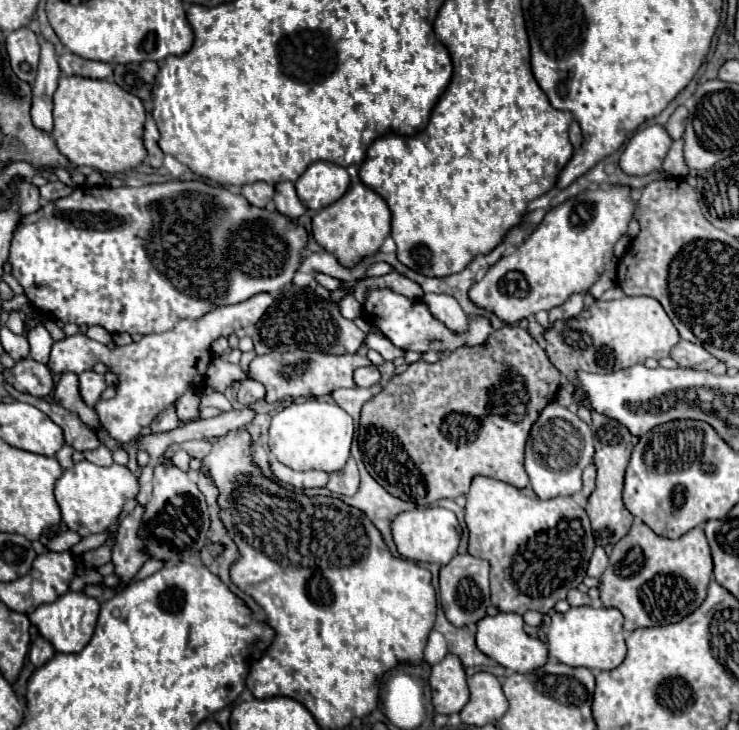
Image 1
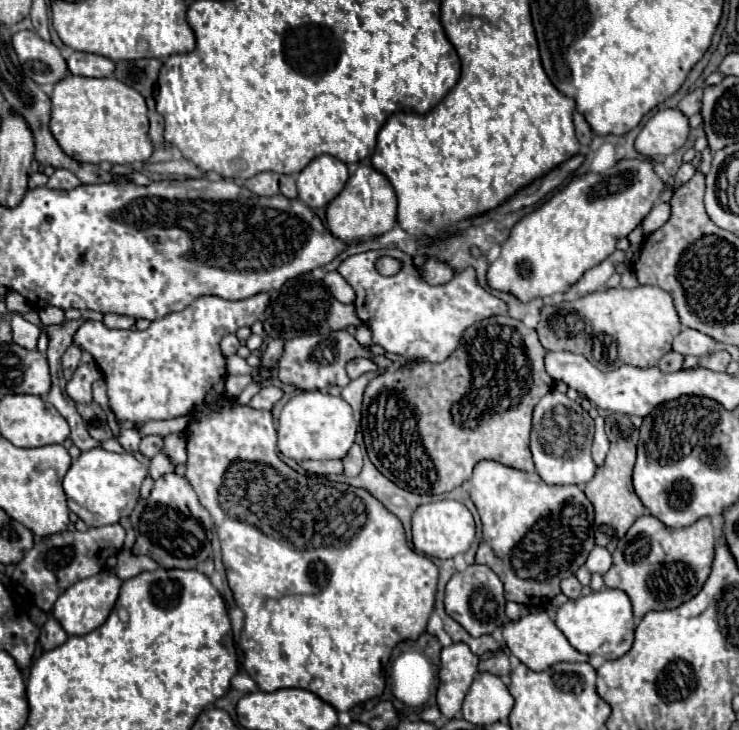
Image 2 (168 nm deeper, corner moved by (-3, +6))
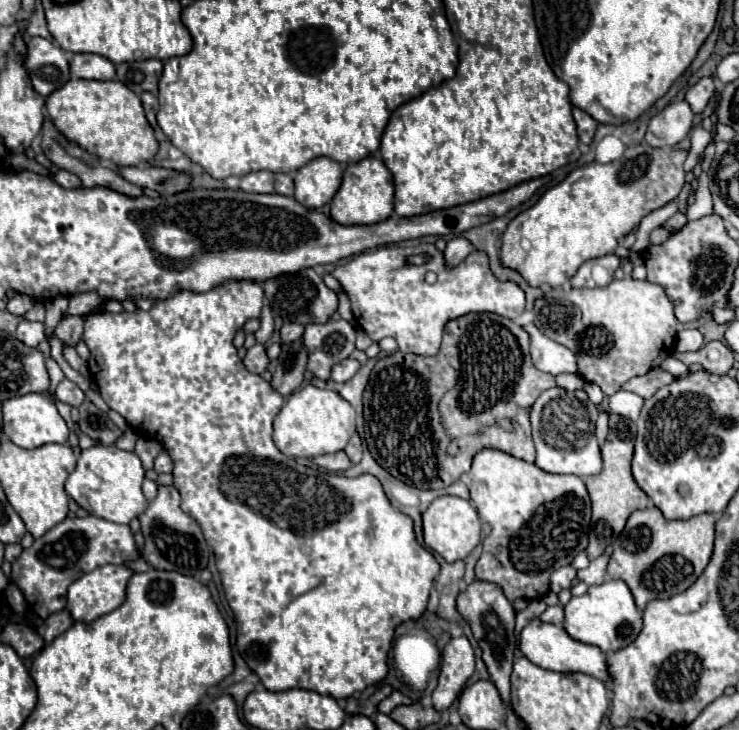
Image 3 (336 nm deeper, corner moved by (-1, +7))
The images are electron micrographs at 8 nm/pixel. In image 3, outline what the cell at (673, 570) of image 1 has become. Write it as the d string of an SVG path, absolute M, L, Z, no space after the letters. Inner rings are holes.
M657 506L635 510L625 530L613 542L611 562L607 572L611 578L621 578L635 598L639 610L655 598L671 598L685 592L705 570L713 552L715 516L699 514L689 520L665 520Z

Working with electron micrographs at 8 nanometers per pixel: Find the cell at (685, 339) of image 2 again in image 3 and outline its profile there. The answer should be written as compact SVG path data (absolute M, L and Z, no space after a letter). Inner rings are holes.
M683 328L679 330L675 338L675 350L679 352L689 352L689 350L699 350L703 346L703 336L697 328Z

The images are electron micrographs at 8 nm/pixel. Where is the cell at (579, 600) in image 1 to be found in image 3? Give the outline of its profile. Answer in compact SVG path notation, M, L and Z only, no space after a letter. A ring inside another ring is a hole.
M563 566L551 574L551 592L559 592L563 588L571 588L571 582L575 578L575 568L573 566Z

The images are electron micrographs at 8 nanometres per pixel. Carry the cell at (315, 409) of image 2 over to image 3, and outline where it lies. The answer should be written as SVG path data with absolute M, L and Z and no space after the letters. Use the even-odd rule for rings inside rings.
M303 386L295 390L285 406L273 420L273 442L291 458L315 458L321 454L339 452L347 446L355 434L355 410L333 390L321 390L317 386Z

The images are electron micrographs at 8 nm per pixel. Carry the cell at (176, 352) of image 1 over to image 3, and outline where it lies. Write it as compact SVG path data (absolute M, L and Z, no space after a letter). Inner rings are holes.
M227 280L227 282L215 286L215 288L207 290L207 292L179 290L179 292L173 294L171 298L157 300L157 302L151 306L151 310L141 310L141 308L137 308L135 312L123 310L123 312L119 312L119 314L113 314L113 312L95 312L95 314L89 314L89 316L85 316L85 334L83 334L83 340L85 340L85 344L87 344L89 352L91 352L87 366L89 366L89 374L93 374L93 378L95 378L95 384L97 384L97 388L99 388L101 398L107 402L107 406L109 406L111 410L119 412L119 414L127 420L127 424L129 424L139 436L155 438L155 440L163 446L163 450L171 456L171 460L173 460L173 472L171 472L171 474L173 474L173 486L175 486L175 488L179 490L179 494L181 494L181 508L183 508L185 512L189 512L189 514L195 518L195 522L197 522L199 528L203 530L203 536L205 536L207 544L209 544L209 546L213 548L213 552L215 552L217 570L219 570L219 574L221 574L221 584L223 584L223 590L225 590L225 598L227 598L227 602L229 602L229 606L231 606L231 610L233 610L233 614L235 614L235 620L237 620L237 650L239 650L239 654L243 656L243 660L249 664L249 668L261 678L263 686L265 686L267 690L271 690L271 692L283 692L283 690L303 688L303 690L313 690L313 692L319 692L319 694L323 694L323 696L333 696L333 698L337 698L337 700L343 700L343 698L349 698L353 692L361 692L361 690L365 690L365 688L371 686L371 684L379 684L379 682L387 676L387 670L389 670L389 666L387 666L387 654L389 654L389 648L391 648L391 642L393 642L395 626L401 624L401 622L405 622L405 620L417 620L417 618L425 612L427 600L429 600L429 592L431 592L431 588L433 588L433 580L435 580L437 574L439 574L439 564L437 564L435 556L433 556L427 548L423 548L423 546L417 542L411 516L407 516L407 514L403 514L403 512L399 512L397 508L391 506L389 498L387 498L385 492L383 492L381 482L379 482L375 476L371 476L371 474L361 474L361 476L355 476L355 478L347 478L347 476L337 476L337 474L325 474L325 472L321 472L321 470L317 470L317 468L309 468L309 466L297 464L295 458L285 456L285 454L275 446L275 442L273 442L273 438L271 438L271 434L273 434L273 424L271 424L271 422L273 422L273 418L277 416L277 412L281 410L285 398L283 398L279 392L275 392L273 386L271 386L267 380L263 380L259 374L251 374L251 372L243 366L243 360L237 356L237 348L233 346L233 338L235 338L237 330L239 330L247 320L259 318L261 306L263 306L263 288L261 288L257 282L251 282L251 280Z

